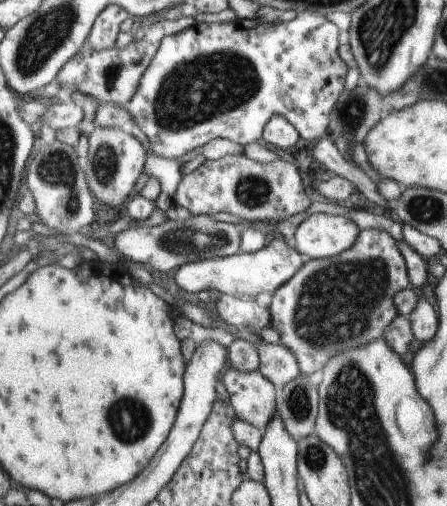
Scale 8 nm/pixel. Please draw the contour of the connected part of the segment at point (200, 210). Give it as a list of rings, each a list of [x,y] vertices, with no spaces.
[[[243,153],[202,160],[191,167],[178,184],[174,205],[185,208],[193,216],[228,212],[249,221],[275,221],[304,212],[310,206],[310,200],[292,163],[284,160],[256,162]]]

